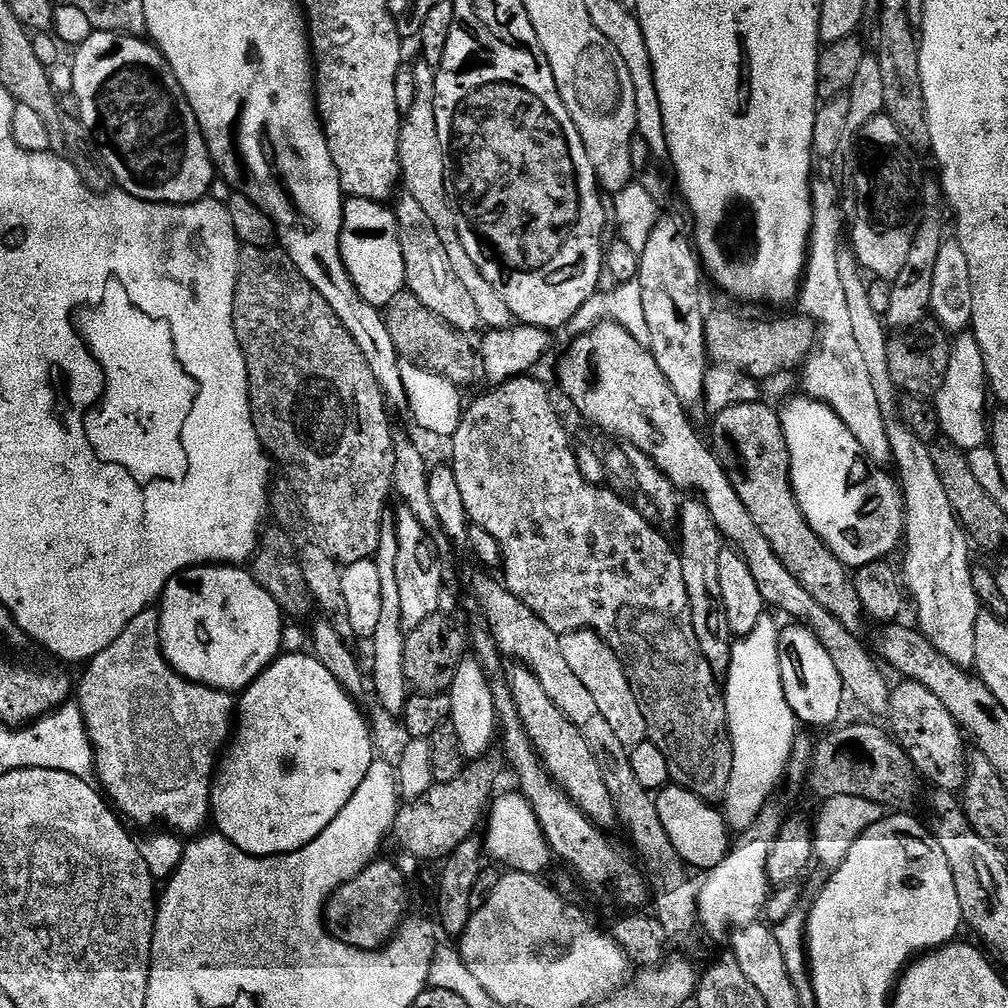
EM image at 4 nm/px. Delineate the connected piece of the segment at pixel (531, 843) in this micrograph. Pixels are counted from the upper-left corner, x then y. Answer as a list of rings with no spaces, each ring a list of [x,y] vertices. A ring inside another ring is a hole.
[[[513,794],[513,796],[497,795],[490,805],[490,811],[486,816],[486,852],[492,856],[505,869],[540,876],[551,866],[554,861],[552,847],[548,839],[544,837],[542,826],[525,796]]]

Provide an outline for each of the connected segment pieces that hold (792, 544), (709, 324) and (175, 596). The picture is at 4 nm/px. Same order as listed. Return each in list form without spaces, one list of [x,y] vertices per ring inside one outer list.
[[[764,402],[739,404],[736,408],[727,408],[724,412],[719,413],[715,420],[717,438],[732,440],[733,446],[736,447],[736,456],[740,459],[741,466],[744,467],[744,476],[738,476],[738,474],[732,476],[732,484],[738,490],[738,498],[742,498],[746,510],[750,510],[750,518],[754,518],[754,522],[762,530],[766,542],[770,542],[770,546],[774,546],[774,554],[778,554],[778,558],[784,563],[786,570],[790,574],[794,574],[794,578],[806,588],[810,598],[814,598],[814,602],[818,602],[818,606],[822,606],[822,610],[830,610],[830,614],[834,614],[834,618],[838,618],[838,622],[842,622],[842,626],[846,626],[846,630],[859,633],[861,631],[860,623],[865,623],[866,617],[862,610],[862,604],[858,602],[858,590],[853,573],[847,564],[842,563],[828,549],[826,542],[822,542],[818,538],[818,534],[814,534],[810,522],[806,522],[806,518],[798,506],[798,498],[792,489],[792,467],[786,446],[786,434],[777,409],[775,407],[767,408]]]
[[[736,312],[707,313],[704,322],[704,341],[708,344],[708,358],[712,364],[721,364],[726,368],[736,368],[746,372],[753,380],[765,382],[771,376],[779,374],[783,368],[799,369],[804,361],[812,355],[818,339],[816,321],[809,316],[801,315],[798,320],[776,320],[773,324],[766,324],[760,320],[743,320]]]
[[[223,562],[190,568],[175,576],[158,601],[160,641],[164,657],[178,675],[204,688],[216,688],[229,694],[243,693],[261,676],[264,669],[282,652],[286,627],[278,602],[256,581],[244,566],[229,566]]]

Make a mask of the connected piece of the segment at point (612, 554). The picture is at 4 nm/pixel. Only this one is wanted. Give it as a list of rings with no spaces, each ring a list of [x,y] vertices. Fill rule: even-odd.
[[[531,375],[517,376],[514,380],[507,380],[505,384],[493,387],[489,396],[476,400],[465,411],[464,419],[460,421],[458,430],[450,437],[452,444],[452,461],[450,467],[454,478],[458,478],[458,487],[462,493],[462,503],[466,505],[466,514],[469,521],[482,526],[485,534],[498,542],[503,554],[502,575],[503,583],[522,601],[550,630],[560,636],[567,632],[582,632],[591,630],[601,636],[614,650],[614,654],[624,663],[624,673],[628,675],[630,686],[642,706],[642,714],[646,718],[648,727],[648,740],[666,754],[666,762],[670,766],[670,781],[680,788],[698,794],[698,798],[709,802],[723,801],[728,787],[730,776],[734,770],[734,754],[732,753],[732,735],[728,733],[728,711],[724,701],[722,684],[714,674],[710,662],[702,656],[698,646],[698,638],[694,635],[694,622],[690,614],[690,598],[686,594],[686,581],[682,578],[682,562],[679,551],[639,512],[631,508],[616,492],[611,492],[608,486],[591,484],[580,472],[576,461],[576,452],[568,441],[568,432],[552,405],[552,396],[548,388],[540,380],[532,380]]]

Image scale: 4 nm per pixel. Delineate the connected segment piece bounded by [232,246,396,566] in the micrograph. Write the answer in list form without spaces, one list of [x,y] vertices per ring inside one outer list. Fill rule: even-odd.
[[[273,246],[271,248],[250,248],[245,247],[240,254],[240,273],[236,283],[236,297],[234,298],[234,314],[232,315],[232,325],[236,331],[238,342],[242,346],[242,354],[246,358],[248,367],[248,395],[252,398],[252,421],[256,427],[256,433],[264,446],[264,451],[273,461],[276,460],[284,467],[287,483],[292,485],[297,498],[302,502],[304,513],[314,522],[314,526],[320,531],[320,536],[324,539],[325,546],[330,550],[330,554],[341,565],[347,566],[354,562],[373,559],[378,550],[380,533],[384,520],[384,511],[388,508],[388,499],[393,499],[394,489],[394,431],[392,424],[388,421],[389,409],[378,382],[374,378],[374,370],[370,370],[370,362],[366,362],[366,354],[358,350],[358,342],[342,326],[342,318],[334,314],[334,309],[330,307],[330,302],[306,282],[306,278],[294,266],[294,262],[289,258],[283,247]]]

